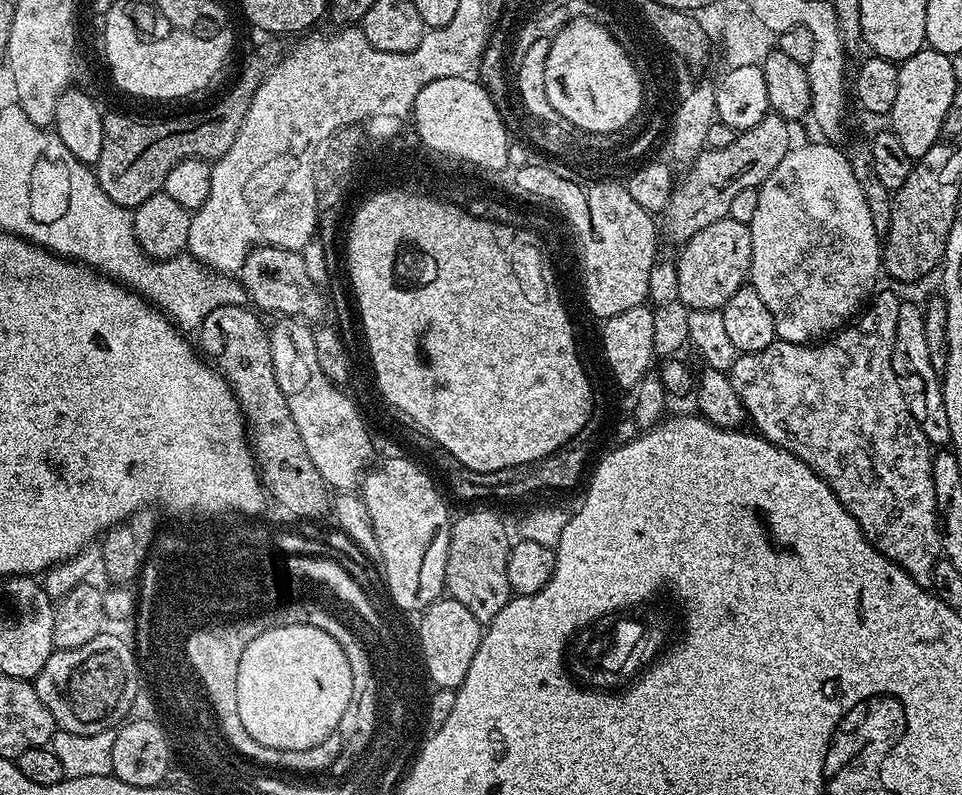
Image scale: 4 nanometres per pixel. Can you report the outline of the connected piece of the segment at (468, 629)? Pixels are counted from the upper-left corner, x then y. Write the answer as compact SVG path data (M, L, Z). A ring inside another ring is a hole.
M441 598L425 608L418 620L424 652L427 653L428 668L439 685L453 690L460 687L466 678L466 670L470 670L470 662L474 662L474 654L478 654L478 646L482 635L482 625L457 600Z

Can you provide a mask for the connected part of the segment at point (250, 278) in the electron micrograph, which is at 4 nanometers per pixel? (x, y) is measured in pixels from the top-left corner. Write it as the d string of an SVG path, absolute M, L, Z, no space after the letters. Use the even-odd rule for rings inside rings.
M258 244L246 253L238 279L244 285L249 301L261 313L280 312L276 314L284 318L303 318L308 322L323 314L324 296L320 293L319 286L312 281L308 264L302 257L300 252L269 244Z

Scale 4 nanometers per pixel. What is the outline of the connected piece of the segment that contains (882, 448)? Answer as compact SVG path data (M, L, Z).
M877 291L871 297L870 303L859 313L855 322L849 323L847 327L837 331L831 338L825 339L823 342L809 342L807 344L795 344L794 342L775 339L770 346L766 346L766 350L737 355L730 375L734 390L738 390L738 398L742 398L744 403L747 419L756 423L755 431L763 436L765 440L777 444L782 450L792 452L812 472L820 476L828 484L833 494L836 495L838 502L856 519L864 539L873 548L878 549L887 560L892 560L903 572L910 574L912 580L927 585L932 579L932 571L936 561L941 559L942 556L942 533L936 514L936 495L934 494L934 478L932 477L934 452L928 443L926 434L922 434L922 430L918 426L918 422L914 422L910 410L906 410L902 390L898 390L898 382L892 369L894 330L898 326L898 310L902 301L895 291L879 292Z

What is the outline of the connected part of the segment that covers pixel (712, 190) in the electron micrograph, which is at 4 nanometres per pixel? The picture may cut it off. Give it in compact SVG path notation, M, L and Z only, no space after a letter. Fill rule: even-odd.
M769 114L758 122L758 126L750 126L750 130L739 133L730 146L721 148L708 148L691 164L687 165L684 177L675 181L670 202L664 207L662 213L662 232L676 243L683 246L698 230L706 230L710 222L718 222L727 217L730 210L730 201L741 190L759 189L770 174L786 158L793 143L788 133L789 121L781 116ZM789 143L789 144L788 144Z

